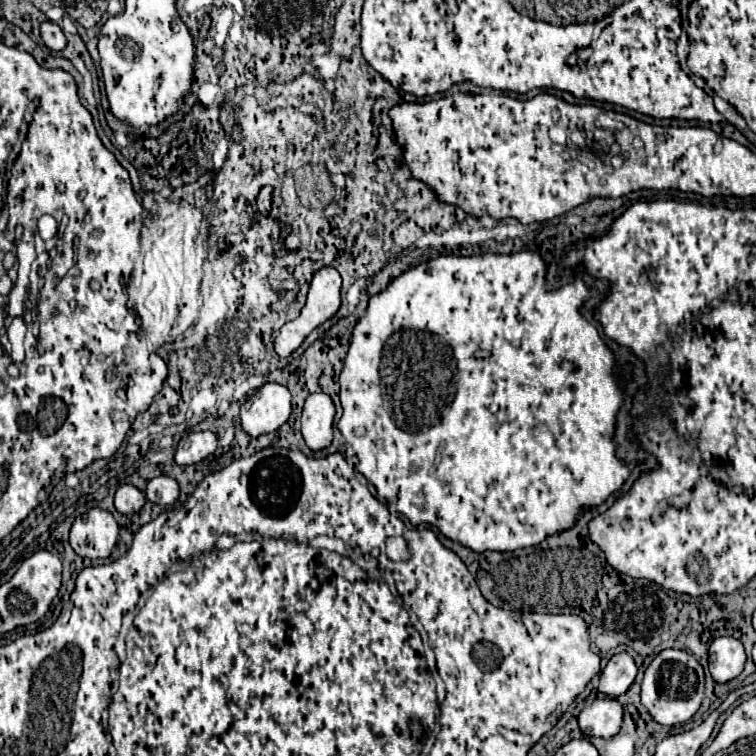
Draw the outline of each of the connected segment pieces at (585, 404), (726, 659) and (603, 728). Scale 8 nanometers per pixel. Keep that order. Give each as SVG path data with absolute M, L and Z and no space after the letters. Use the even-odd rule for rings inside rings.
M515 252L509 256L439 256L403 272L381 294L371 296L365 316L353 330L351 348L339 376L343 416L337 428L359 458L357 470L377 488L379 496L387 500L395 498L397 512L405 514L413 526L427 522L439 528L439 532L449 540L473 548L475 552L511 552L513 548L537 544L537 540L543 540L549 536L549 532L561 532L561 528L569 528L573 518L577 518L583 508L599 506L623 486L631 472L627 464L617 462L615 446L611 442L616 416L624 403L615 376L615 356L601 342L597 328L589 326L579 312L579 306L591 296L591 292L581 280L559 288L547 288L545 270L547 266L537 252ZM555 352L569 352L569 364L561 364L561 370L555 368L555 362L561 362L555 358Z
M717 638L709 648L709 672L723 684L737 678L745 666L745 648L737 638Z
M615 698L593 700L581 710L577 720L587 738L611 738L621 728L623 706Z

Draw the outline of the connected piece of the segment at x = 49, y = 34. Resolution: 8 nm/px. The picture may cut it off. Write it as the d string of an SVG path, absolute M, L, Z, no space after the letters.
M49 20L41 24L41 38L43 38L45 46L47 46L49 50L55 50L55 52L57 52L57 50L63 50L65 44L67 44L63 30L61 30L55 22L49 22Z

